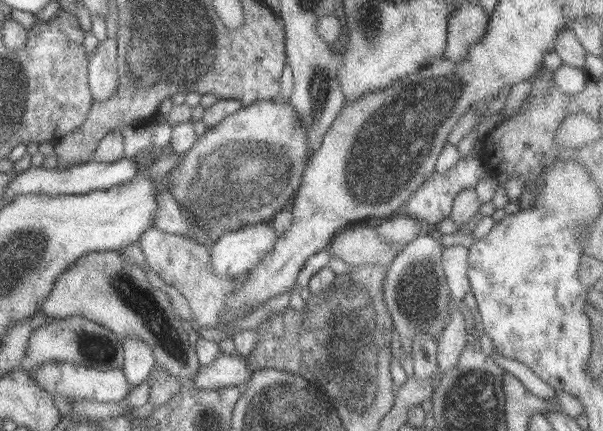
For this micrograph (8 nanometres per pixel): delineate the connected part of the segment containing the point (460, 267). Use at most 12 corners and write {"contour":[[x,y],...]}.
{"contour":[[443,246],[440,266],[449,297],[458,302],[470,291],[468,250]]}

